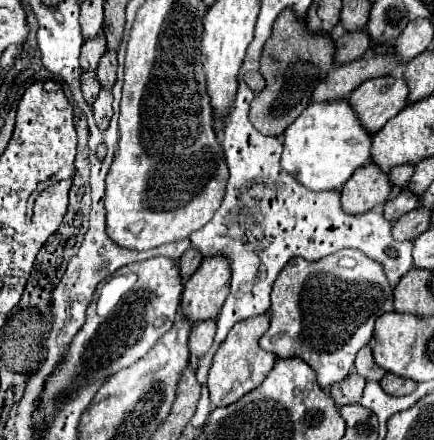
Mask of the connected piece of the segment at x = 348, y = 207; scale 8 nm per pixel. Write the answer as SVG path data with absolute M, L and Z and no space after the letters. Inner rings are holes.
M372 163L362 165L356 169L356 173L346 181L342 187L342 209L350 215L362 215L376 205L384 205L386 197L390 195L392 185L380 169L376 169Z

